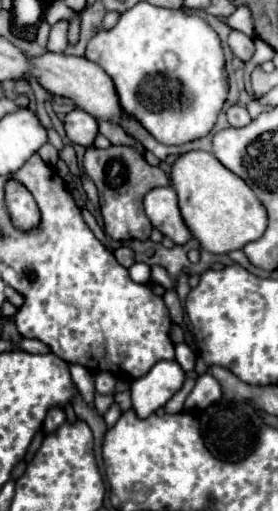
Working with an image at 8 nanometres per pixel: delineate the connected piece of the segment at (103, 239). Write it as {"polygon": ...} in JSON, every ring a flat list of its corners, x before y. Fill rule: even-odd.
{"polygon":[[86,208,81,209,81,213,84,218,84,221,90,227,90,229,93,231,93,233,97,237,97,239,103,245,105,245,108,249,110,249,110,251,113,251,113,249,108,244,106,234,102,231,101,227,98,225,95,217]]}

